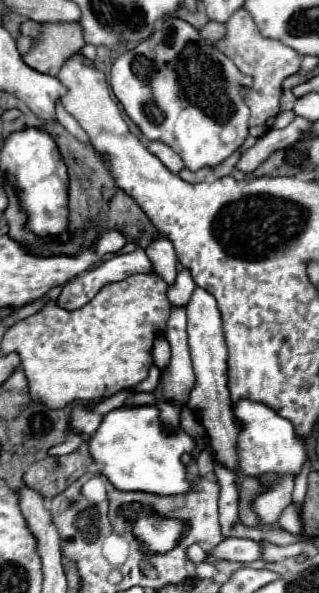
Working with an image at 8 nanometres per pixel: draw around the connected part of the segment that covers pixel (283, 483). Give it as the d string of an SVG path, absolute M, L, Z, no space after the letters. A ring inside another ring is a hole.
M264 475L260 481L262 483L270 483L272 489L262 493L262 495L258 495L254 505L252 505L252 509L260 517L262 525L278 525L280 511L292 501L294 479L292 477L276 479L274 475Z

